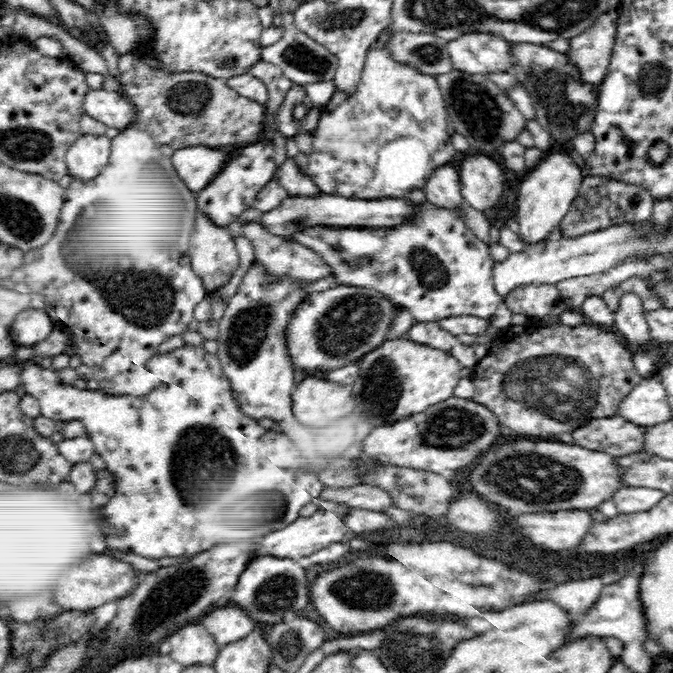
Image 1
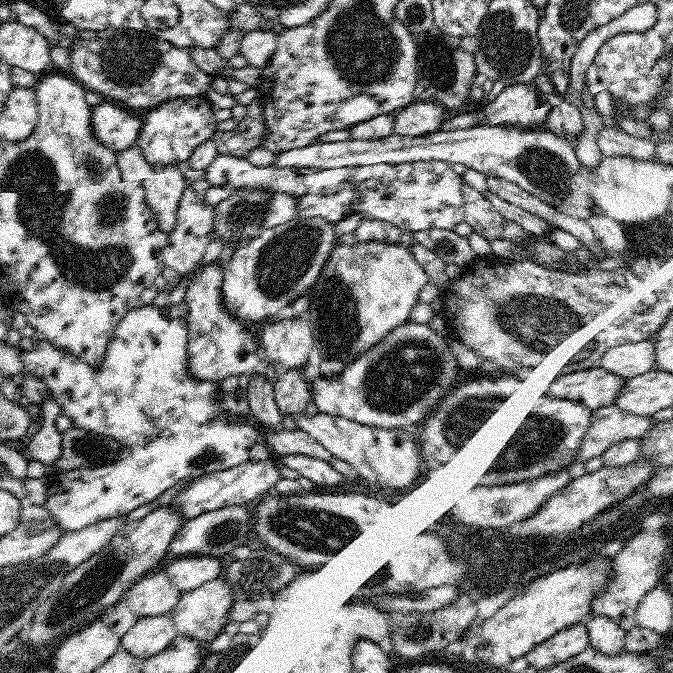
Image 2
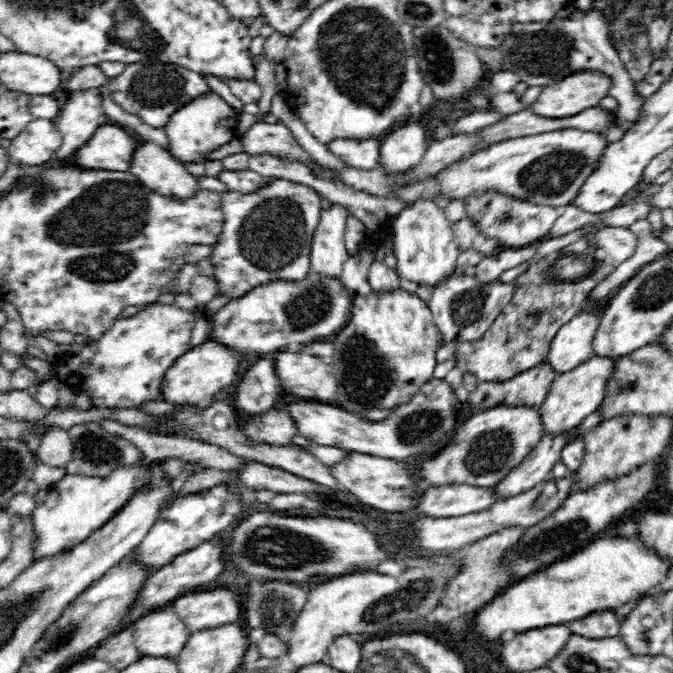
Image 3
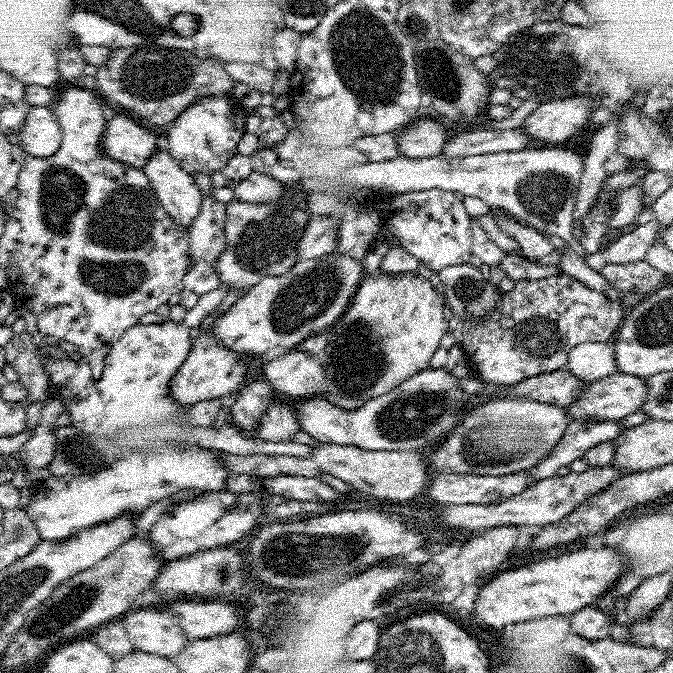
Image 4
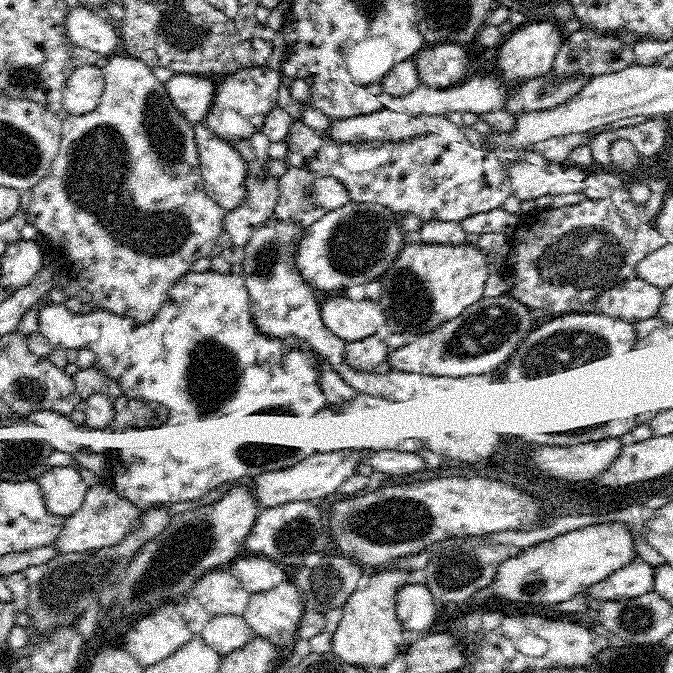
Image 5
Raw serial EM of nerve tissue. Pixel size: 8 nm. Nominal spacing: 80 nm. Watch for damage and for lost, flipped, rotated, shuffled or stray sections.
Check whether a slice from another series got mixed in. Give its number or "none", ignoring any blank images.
none

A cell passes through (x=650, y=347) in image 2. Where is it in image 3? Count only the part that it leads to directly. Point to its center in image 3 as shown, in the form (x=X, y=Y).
(x=571, y=345)

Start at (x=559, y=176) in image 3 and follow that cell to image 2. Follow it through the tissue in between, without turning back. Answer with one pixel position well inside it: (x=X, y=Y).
(x=539, y=165)

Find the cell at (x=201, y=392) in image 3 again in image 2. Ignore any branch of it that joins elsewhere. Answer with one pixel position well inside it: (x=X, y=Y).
(x=217, y=347)

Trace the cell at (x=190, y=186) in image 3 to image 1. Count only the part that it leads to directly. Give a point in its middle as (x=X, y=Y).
(x=211, y=249)

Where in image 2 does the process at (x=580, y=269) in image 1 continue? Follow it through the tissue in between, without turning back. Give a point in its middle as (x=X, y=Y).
(x=625, y=192)

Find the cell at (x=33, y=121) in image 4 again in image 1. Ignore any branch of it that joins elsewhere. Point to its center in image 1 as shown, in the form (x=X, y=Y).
(x=86, y=158)

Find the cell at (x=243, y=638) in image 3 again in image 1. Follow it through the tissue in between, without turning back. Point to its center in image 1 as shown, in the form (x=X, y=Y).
(x=242, y=666)

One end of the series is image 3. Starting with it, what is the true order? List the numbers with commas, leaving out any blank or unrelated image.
3, 4, 2, 5, 1

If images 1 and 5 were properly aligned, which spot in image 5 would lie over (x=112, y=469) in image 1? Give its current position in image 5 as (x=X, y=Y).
(x=123, y=394)

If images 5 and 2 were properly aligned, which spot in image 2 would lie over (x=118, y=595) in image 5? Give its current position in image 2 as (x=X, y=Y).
(x=46, y=609)

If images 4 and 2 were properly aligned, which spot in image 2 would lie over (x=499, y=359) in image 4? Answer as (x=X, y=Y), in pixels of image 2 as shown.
(x=491, y=333)

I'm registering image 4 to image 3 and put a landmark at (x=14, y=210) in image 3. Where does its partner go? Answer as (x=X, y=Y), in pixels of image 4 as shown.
(x=37, y=213)

